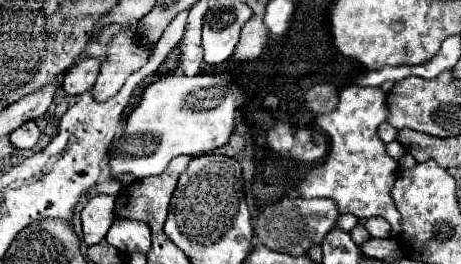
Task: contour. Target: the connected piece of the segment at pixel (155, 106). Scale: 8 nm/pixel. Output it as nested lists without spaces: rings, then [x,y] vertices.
[[[170,74],[166,78],[160,78],[158,82],[150,84],[144,90],[144,96],[138,104],[138,108],[130,114],[128,122],[126,122],[126,130],[124,134],[112,142],[110,146],[110,172],[112,178],[120,184],[124,184],[120,180],[122,174],[132,174],[136,180],[148,178],[148,176],[158,176],[160,172],[166,170],[166,166],[170,164],[172,158],[180,156],[180,154],[188,154],[188,156],[202,156],[212,152],[214,148],[220,148],[228,142],[234,124],[236,124],[236,108],[238,108],[238,98],[244,98],[242,90],[232,84],[232,80],[224,78],[222,74],[214,74],[214,76],[186,76],[186,74]]]

